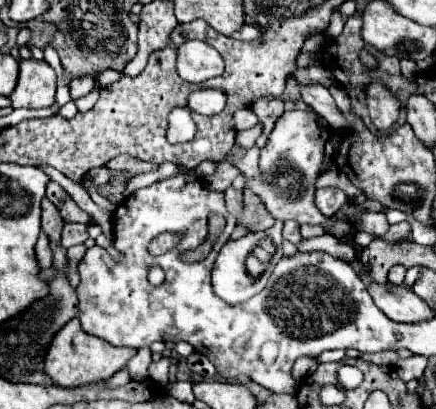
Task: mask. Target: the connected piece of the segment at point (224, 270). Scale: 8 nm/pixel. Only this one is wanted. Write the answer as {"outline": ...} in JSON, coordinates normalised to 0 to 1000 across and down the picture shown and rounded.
{"outline":[[[633,548],[615,567],[587,567],[546,587],[523,587],[509,601],[486,660],[486,704],[509,733],[518,733],[523,743],[550,743],[610,699],[615,665],[592,680],[578,680],[564,660],[564,631],[601,582],[642,572],[642,562],[647,557]]]}

